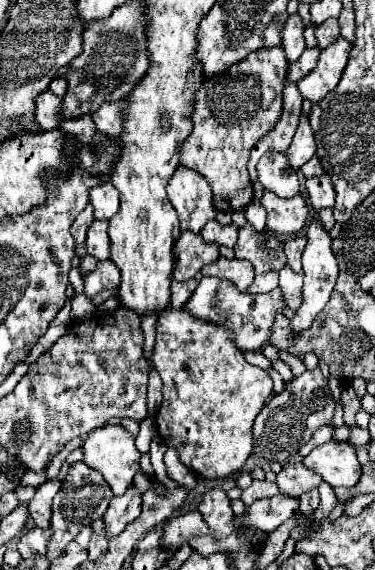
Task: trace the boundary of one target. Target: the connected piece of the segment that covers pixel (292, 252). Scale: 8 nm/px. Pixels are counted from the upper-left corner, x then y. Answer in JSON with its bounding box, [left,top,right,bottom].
[285,236,307,272]

